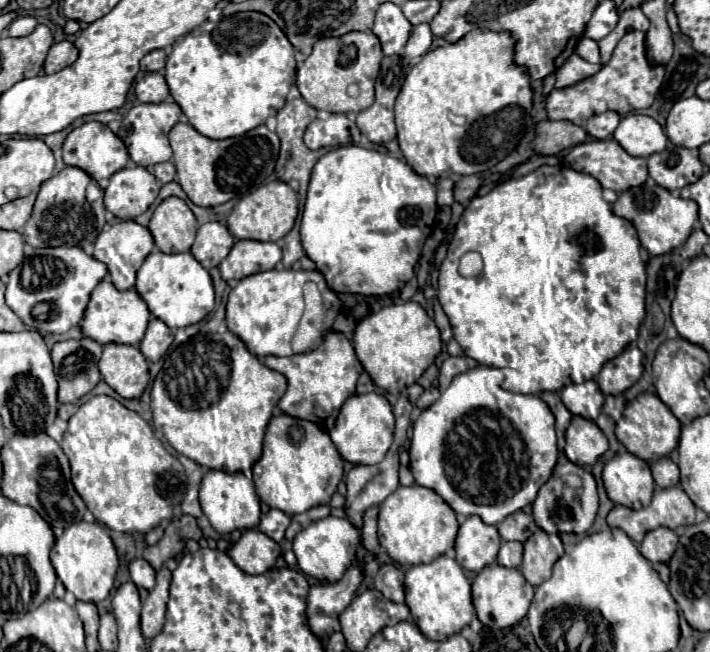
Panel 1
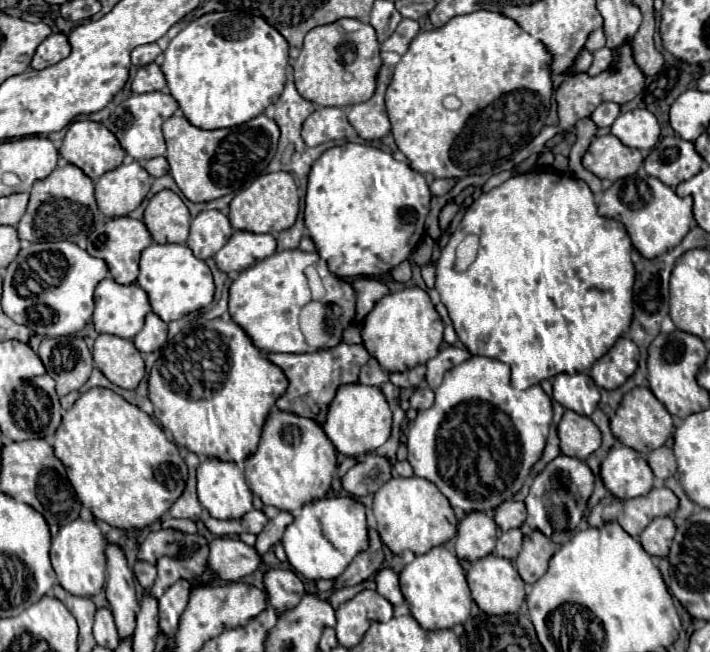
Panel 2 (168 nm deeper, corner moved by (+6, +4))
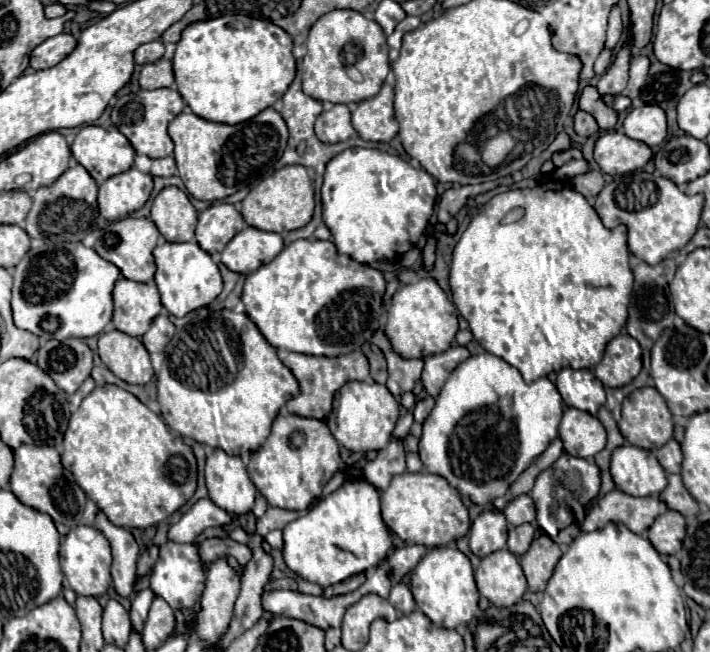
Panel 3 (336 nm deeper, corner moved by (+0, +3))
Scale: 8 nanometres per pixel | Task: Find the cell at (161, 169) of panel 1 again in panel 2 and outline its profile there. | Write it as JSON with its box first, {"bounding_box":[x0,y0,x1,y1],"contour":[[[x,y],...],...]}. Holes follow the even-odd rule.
{"bounding_box":[142,157,168,177],"contour":[[[154,157],[148,161],[142,161],[142,167],[152,175],[152,177],[162,177],[168,173],[168,161],[166,157]]]}

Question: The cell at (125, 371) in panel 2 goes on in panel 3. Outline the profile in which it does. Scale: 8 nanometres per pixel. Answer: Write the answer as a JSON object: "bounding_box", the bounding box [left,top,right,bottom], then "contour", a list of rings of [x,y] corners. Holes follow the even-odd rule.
{"bounding_box":[98,332,154,384],"contour":[[[104,332],[98,338],[98,356],[114,376],[128,384],[146,384],[154,376],[148,350],[124,332]]]}

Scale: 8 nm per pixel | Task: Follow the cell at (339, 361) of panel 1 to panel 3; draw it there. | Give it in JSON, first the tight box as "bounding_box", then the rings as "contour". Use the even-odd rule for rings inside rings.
{"bounding_box":[278,350,368,420],"contour":[[[280,350],[278,358],[282,360],[282,364],[286,364],[292,370],[292,374],[296,376],[296,380],[300,384],[300,394],[296,398],[292,398],[286,404],[286,408],[292,414],[306,416],[306,418],[326,420],[332,410],[332,398],[340,386],[344,386],[350,380],[360,380],[360,382],[368,380],[368,358],[358,350],[354,350],[354,354],[344,354],[344,356],[336,356],[336,358],[308,356],[308,354]]]}

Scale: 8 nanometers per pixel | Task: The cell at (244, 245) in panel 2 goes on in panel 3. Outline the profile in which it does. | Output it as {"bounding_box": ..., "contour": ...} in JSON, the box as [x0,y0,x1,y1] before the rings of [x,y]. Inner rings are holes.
{"bounding_box":[222,226,282,274],"contour":[[[248,226],[228,242],[222,252],[222,264],[232,272],[250,274],[262,264],[268,264],[282,248],[280,234]]]}

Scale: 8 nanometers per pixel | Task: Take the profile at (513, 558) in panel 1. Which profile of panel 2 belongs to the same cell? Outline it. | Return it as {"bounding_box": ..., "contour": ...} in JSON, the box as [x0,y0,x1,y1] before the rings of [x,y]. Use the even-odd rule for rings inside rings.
{"bounding_box":[494,529,524,561],"contour":[[[510,529],[510,531],[500,533],[494,553],[500,555],[500,557],[504,557],[504,559],[514,561],[516,555],[518,555],[518,551],[520,551],[520,547],[522,547],[522,537],[524,535],[522,535],[520,529]]]}

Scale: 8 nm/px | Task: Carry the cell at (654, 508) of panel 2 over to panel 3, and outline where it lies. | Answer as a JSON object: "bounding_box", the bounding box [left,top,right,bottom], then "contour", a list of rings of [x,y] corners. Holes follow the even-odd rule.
{"bounding_box":[582,490,668,534],"contour":[[[612,490],[588,510],[582,530],[590,532],[606,526],[606,522],[622,522],[634,534],[642,534],[644,530],[650,528],[654,518],[664,514],[666,510],[668,510],[666,502],[660,500],[658,496],[634,498],[620,490]]]}

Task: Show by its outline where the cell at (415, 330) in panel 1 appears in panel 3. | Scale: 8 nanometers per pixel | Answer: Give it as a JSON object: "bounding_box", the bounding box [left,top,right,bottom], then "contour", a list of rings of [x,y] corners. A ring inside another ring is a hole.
{"bounding_box":[384,278,456,358],"contour":[[[420,278],[414,284],[400,286],[392,296],[384,334],[390,340],[390,346],[394,346],[394,352],[402,354],[402,358],[426,358],[430,354],[442,354],[446,348],[450,348],[456,332],[456,308],[432,278]]]}

